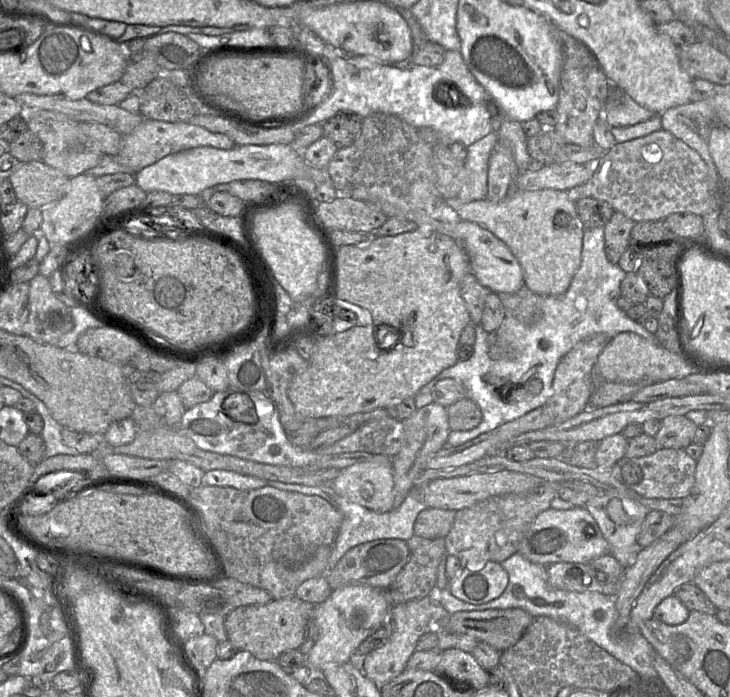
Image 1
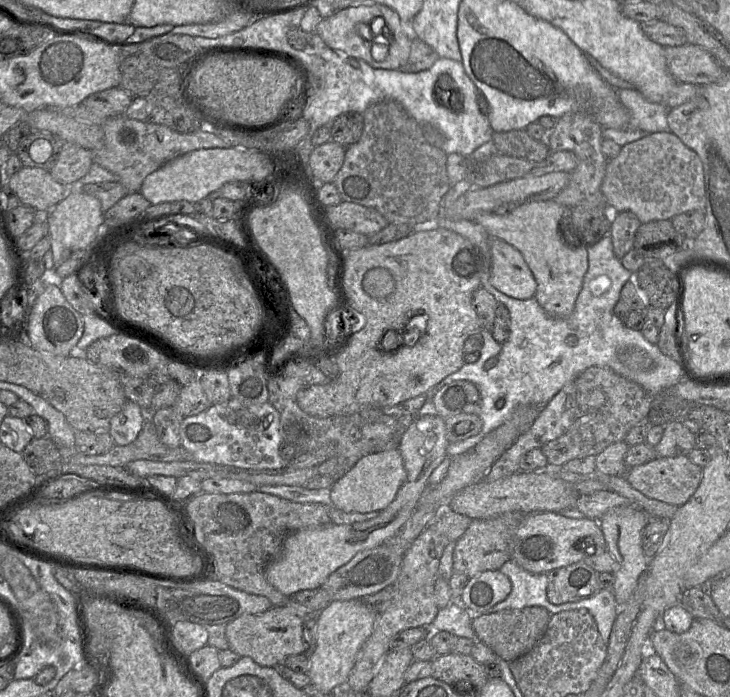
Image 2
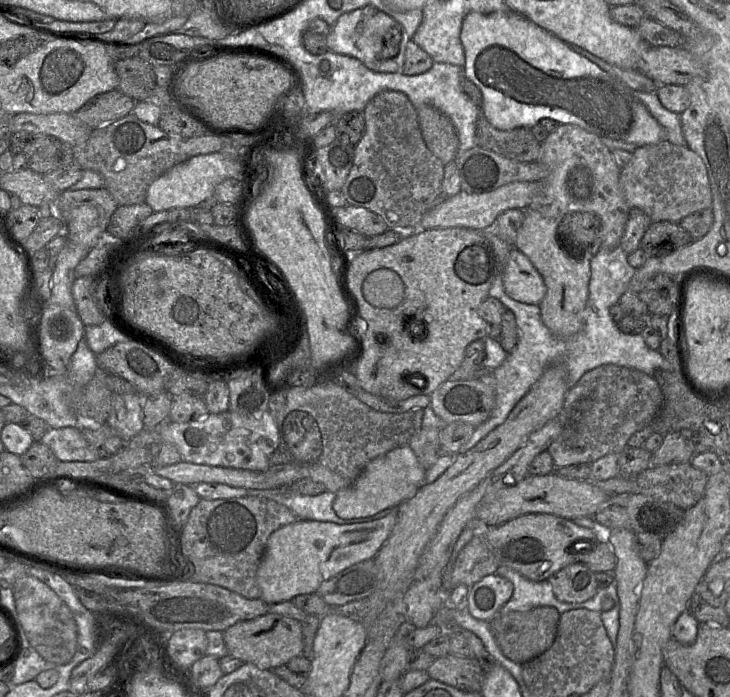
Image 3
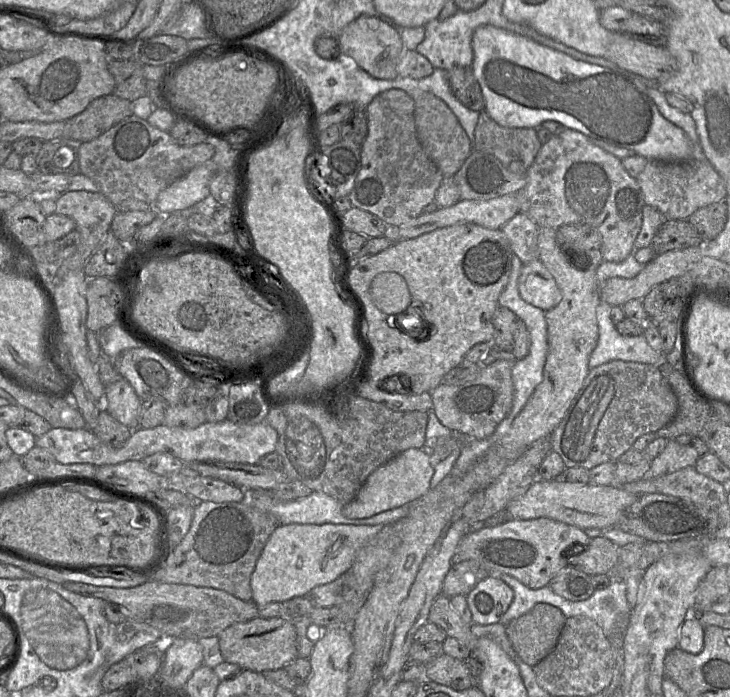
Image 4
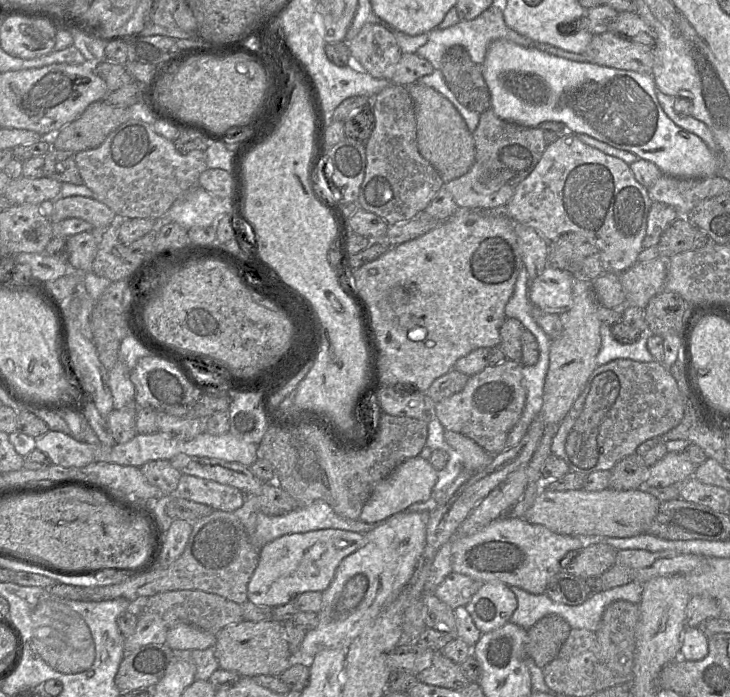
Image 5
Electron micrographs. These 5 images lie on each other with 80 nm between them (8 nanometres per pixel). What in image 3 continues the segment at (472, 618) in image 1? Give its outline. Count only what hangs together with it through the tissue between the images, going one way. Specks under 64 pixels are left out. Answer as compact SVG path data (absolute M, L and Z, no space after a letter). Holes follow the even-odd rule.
M535 606L530 609L497 615L489 621L492 634L503 655L518 664L538 657L553 644L561 613L552 606Z

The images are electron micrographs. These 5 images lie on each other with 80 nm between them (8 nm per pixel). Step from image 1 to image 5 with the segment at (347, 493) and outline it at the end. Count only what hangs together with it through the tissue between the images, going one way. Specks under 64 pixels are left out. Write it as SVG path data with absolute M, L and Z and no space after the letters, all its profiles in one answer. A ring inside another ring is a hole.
M419 455L401 463L388 477L378 482L368 501L365 503L359 519L363 522L375 523L403 512L410 505L423 502L432 497L433 488L437 482L438 471L429 460Z

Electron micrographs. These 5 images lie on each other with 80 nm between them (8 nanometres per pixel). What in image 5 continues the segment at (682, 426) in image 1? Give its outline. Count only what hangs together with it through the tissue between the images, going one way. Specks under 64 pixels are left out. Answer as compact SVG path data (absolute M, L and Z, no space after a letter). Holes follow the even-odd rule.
M667 452L650 467L646 487L667 487L694 476L696 466L682 452Z

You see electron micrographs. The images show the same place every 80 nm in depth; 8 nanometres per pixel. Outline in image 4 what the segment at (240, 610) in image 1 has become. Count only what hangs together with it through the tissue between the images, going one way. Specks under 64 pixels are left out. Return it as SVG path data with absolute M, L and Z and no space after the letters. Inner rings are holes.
M256 617L226 628L219 637L224 661L237 664L243 670L258 673L284 668L298 657L296 630L290 619Z

